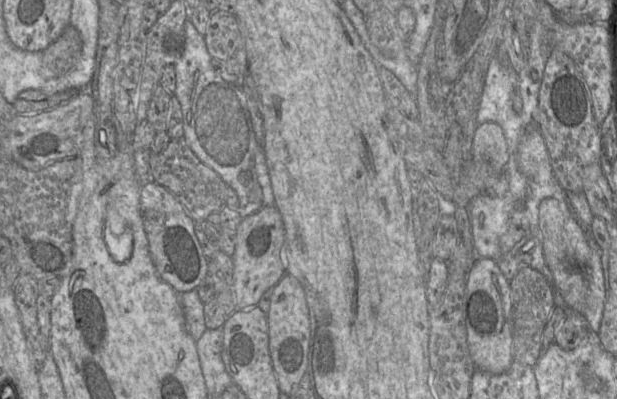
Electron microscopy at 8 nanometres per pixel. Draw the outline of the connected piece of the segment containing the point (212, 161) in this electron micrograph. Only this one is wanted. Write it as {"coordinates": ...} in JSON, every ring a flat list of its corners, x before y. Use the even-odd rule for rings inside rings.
{"coordinates":[[189,18,185,23,185,35,184,52,174,64,174,96,180,102,183,113,183,139,202,163,213,169,227,186,235,190,239,199,238,212,242,218,246,218,275,203,264,148,256,140,244,92,215,72,205,38],[243,171,251,171,253,174,252,190,246,190,239,180]]}

